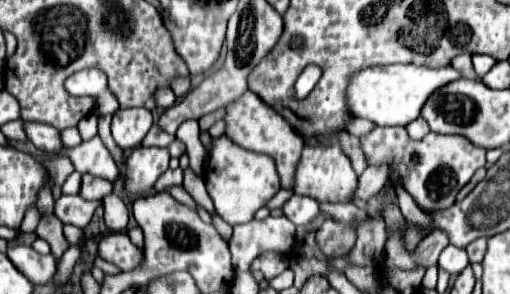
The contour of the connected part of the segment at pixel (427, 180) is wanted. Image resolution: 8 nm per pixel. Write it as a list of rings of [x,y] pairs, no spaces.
[[[376,128],[368,136],[360,138],[362,148],[368,156],[368,164],[382,164],[398,166],[398,172],[402,176],[404,188],[410,192],[410,196],[420,204],[422,210],[436,210],[436,208],[448,208],[456,200],[456,194],[462,186],[470,182],[474,172],[482,166],[486,166],[486,150],[474,146],[468,138],[458,134],[436,134],[430,132],[422,140],[412,142],[404,128]]]

